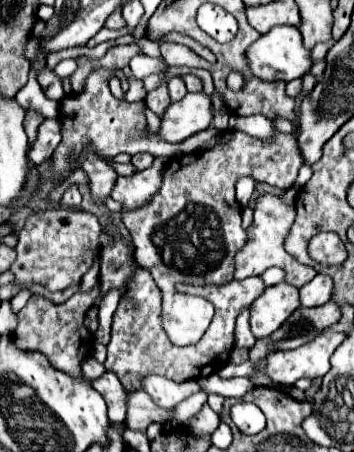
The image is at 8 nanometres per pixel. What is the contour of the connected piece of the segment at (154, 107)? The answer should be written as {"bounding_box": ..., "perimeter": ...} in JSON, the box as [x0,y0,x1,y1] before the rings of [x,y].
{"bounding_box":[145,81,171,117],"perimeter":[[[163,81],[161,87],[149,91],[147,97],[145,97],[145,101],[147,101],[147,107],[149,107],[157,117],[163,117],[163,109],[167,109],[167,105],[171,105],[171,99],[169,99],[169,93],[167,93],[167,83]]]}

